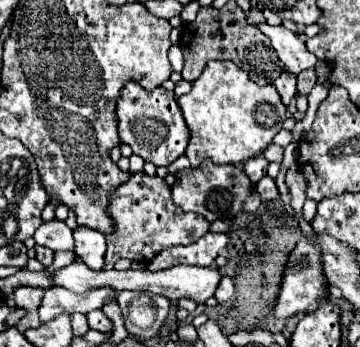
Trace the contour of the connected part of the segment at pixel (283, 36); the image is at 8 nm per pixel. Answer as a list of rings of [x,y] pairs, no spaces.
[[[266,23],[258,25],[258,27],[272,41],[272,47],[276,49],[280,61],[286,65],[288,73],[298,75],[300,71],[312,69],[318,63],[316,55],[308,53],[304,43],[292,31],[288,31],[286,27],[270,27]]]

